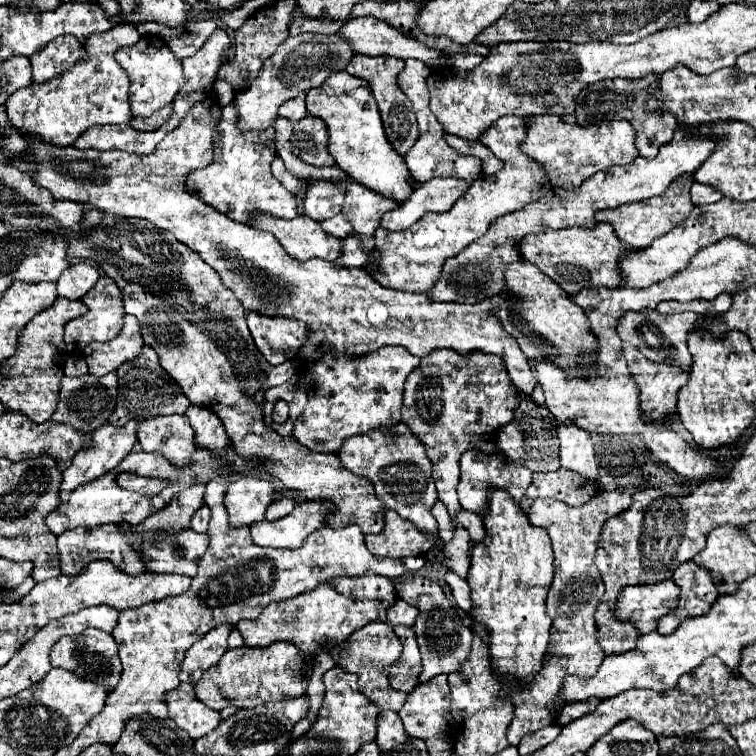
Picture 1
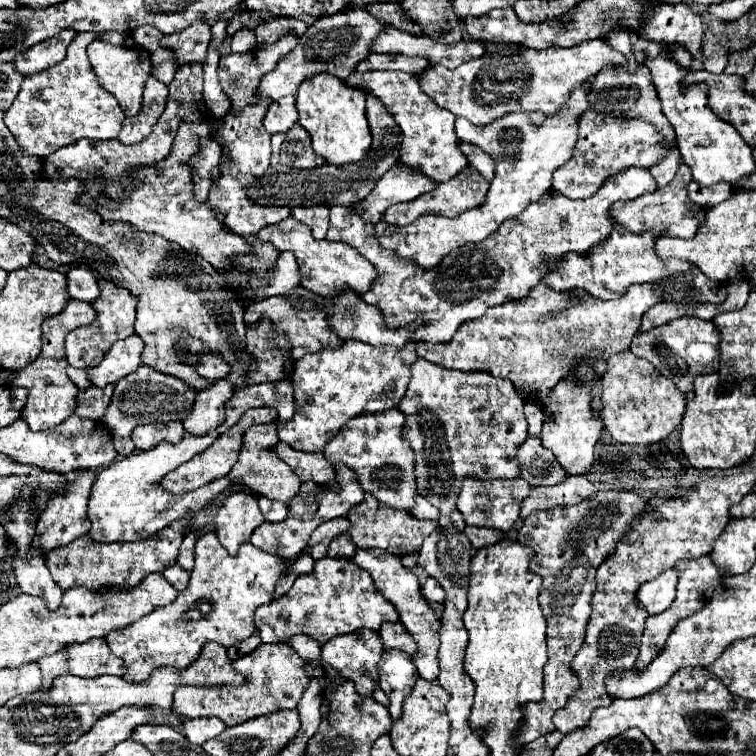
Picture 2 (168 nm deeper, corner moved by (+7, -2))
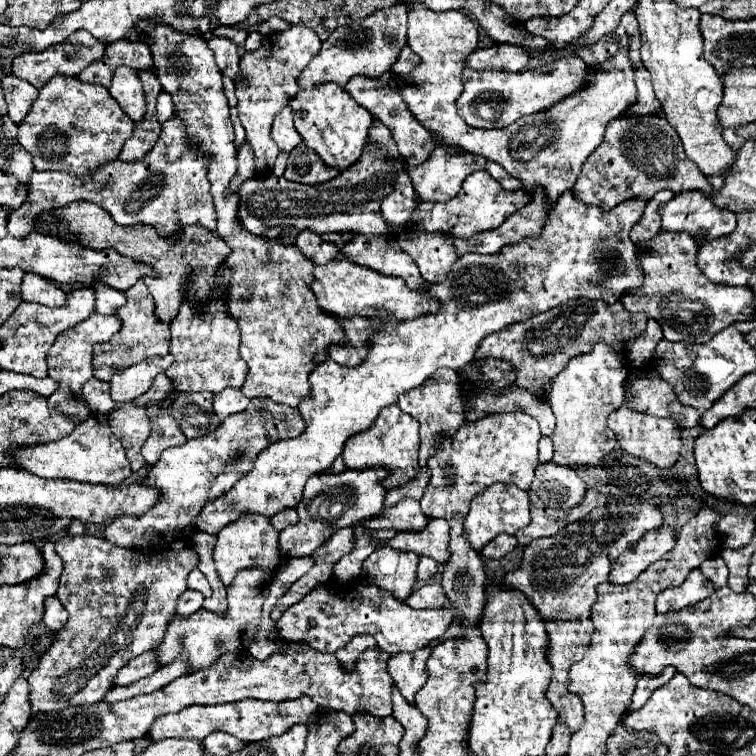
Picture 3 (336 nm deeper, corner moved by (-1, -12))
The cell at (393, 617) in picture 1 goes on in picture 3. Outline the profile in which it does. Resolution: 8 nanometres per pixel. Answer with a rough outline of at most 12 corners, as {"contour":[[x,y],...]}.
{"contour":[[430,648],[394,654],[388,662],[396,688],[408,702],[426,682]]}

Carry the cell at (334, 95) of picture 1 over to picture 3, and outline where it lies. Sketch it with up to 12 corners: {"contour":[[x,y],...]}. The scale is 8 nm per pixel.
{"contour":[[338,84],[298,90],[296,132],[326,166],[360,158],[372,114]]}

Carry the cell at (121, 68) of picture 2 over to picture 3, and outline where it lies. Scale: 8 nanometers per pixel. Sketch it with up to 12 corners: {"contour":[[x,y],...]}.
{"contour":[[120,66],[110,94],[134,122],[144,120],[136,70]]}

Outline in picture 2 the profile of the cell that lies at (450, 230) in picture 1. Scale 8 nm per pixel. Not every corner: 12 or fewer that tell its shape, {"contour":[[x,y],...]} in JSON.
{"contour":[[590,84],[552,116],[512,112],[456,136],[498,162],[484,204],[456,218],[374,226],[380,246],[432,268],[482,242],[552,186]]}

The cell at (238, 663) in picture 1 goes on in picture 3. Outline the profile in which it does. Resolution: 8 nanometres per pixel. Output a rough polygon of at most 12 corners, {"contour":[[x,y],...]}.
{"contour":[[240,700],[160,716],[150,740],[226,732],[268,740],[304,724],[318,704]]}

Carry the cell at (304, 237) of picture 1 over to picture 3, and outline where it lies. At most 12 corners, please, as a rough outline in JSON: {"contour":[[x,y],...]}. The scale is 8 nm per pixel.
{"contour":[[348,260],[316,266],[312,292],[340,318],[402,322],[436,314],[430,292],[410,290]]}

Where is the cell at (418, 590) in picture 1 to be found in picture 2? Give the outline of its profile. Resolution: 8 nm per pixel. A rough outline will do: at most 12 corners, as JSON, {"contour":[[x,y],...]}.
{"contour":[[358,550],[380,594],[400,614],[426,680],[440,674],[440,618],[418,578],[384,550]]}

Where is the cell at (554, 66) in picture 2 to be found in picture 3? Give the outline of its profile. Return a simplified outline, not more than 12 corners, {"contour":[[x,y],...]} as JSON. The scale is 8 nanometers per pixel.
{"contour":[[576,54],[528,72],[466,68],[458,114],[506,128],[580,90]]}

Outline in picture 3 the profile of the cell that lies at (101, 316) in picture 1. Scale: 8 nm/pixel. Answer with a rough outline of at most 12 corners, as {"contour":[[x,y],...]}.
{"contour":[[144,280],[128,288],[122,330],[94,346],[104,382],[150,356],[168,354],[168,324]]}

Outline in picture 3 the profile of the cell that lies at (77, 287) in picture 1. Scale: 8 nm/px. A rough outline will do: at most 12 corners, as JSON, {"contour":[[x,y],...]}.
{"contour":[[96,284],[96,312],[116,314],[122,290]]}

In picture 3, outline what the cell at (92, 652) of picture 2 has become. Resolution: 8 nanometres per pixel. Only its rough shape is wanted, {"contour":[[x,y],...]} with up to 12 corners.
{"contour":[[144,652],[120,668],[120,686],[154,674],[156,652]]}

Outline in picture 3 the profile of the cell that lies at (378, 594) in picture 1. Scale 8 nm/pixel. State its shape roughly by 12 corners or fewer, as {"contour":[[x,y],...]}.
{"contour":[[320,584],[276,622],[318,652],[372,634],[414,652],[458,620],[414,610],[370,584],[342,598]]}

